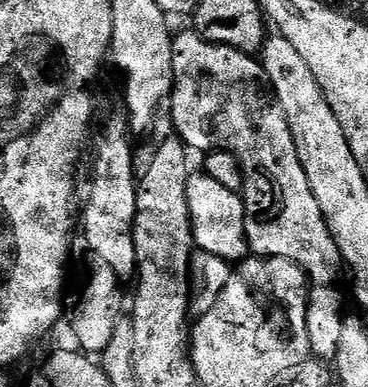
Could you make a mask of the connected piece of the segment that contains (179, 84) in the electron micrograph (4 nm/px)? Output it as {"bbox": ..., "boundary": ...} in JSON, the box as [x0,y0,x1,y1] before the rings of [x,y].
{"bbox":[170,32,346,360],"boundary":[[[195,32],[177,33],[172,44],[173,94],[170,116],[173,124],[180,129],[180,141],[193,151],[225,150],[240,161],[244,173],[244,236],[248,240],[249,251],[256,256],[291,258],[304,269],[311,283],[307,295],[308,335],[312,354],[321,360],[335,359],[346,317],[345,311],[340,311],[340,290],[336,287],[342,271],[341,256],[332,233],[328,231],[328,221],[322,208],[318,200],[314,200],[310,182],[300,163],[298,148],[294,148],[290,124],[286,124],[286,112],[282,112],[263,65],[253,55],[208,42]]]}

